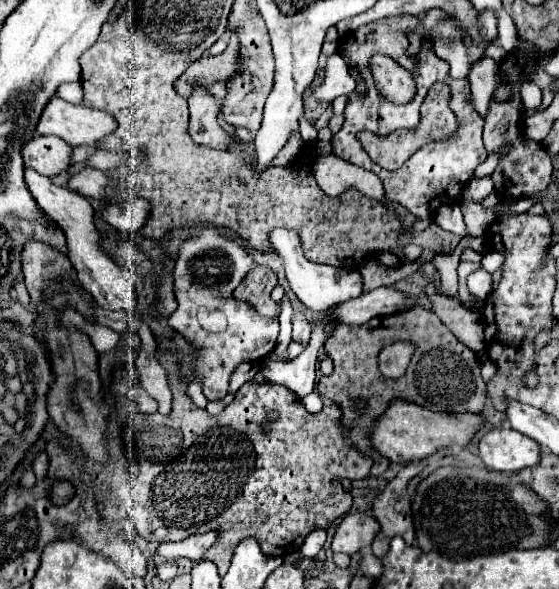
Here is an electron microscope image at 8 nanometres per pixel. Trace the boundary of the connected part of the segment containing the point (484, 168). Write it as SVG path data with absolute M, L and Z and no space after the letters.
M505 144L501 152L489 155L487 159L475 169L473 178L490 176L496 169L502 156L506 153L508 147L509 144Z

